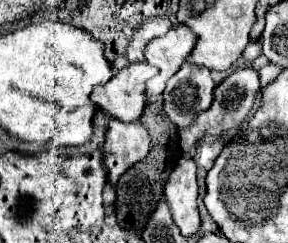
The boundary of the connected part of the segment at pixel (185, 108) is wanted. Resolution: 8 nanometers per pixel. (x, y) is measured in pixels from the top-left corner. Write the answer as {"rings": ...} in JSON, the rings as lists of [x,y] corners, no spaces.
{"rings":[[[184,63],[180,71],[166,83],[164,111],[176,127],[192,123],[194,115],[206,111],[212,103],[214,81],[210,69],[194,63]]]}

